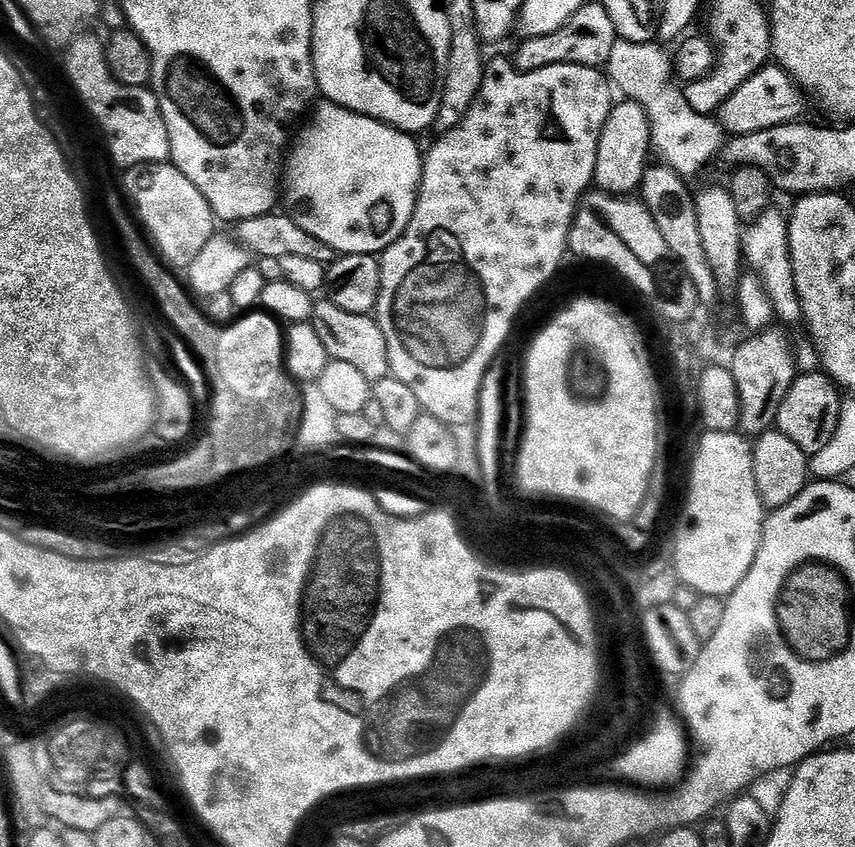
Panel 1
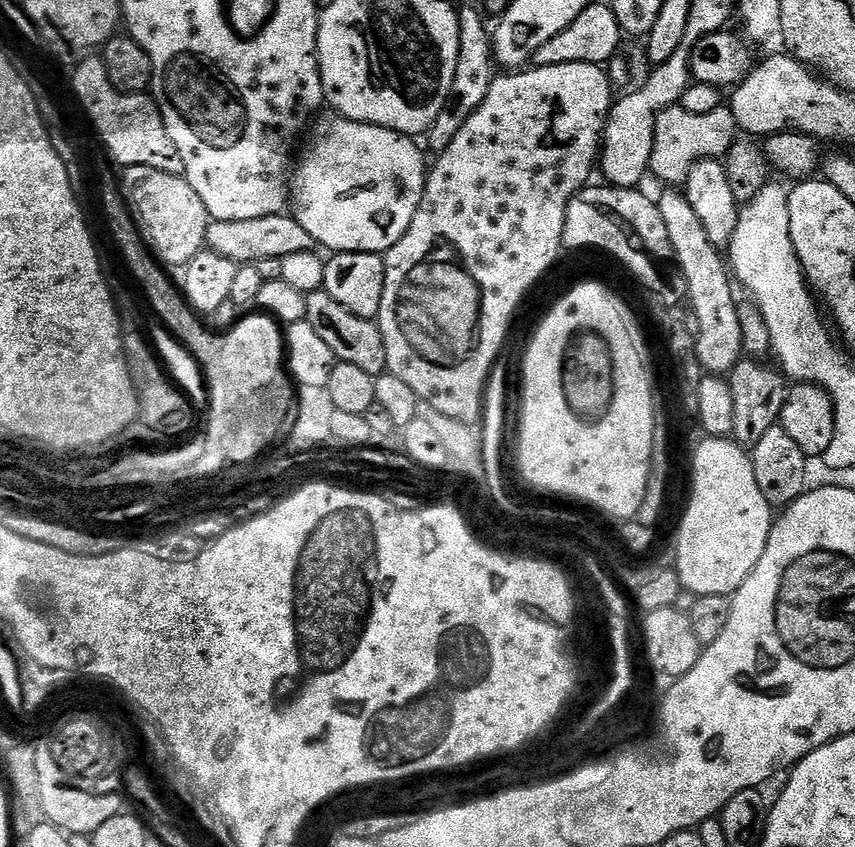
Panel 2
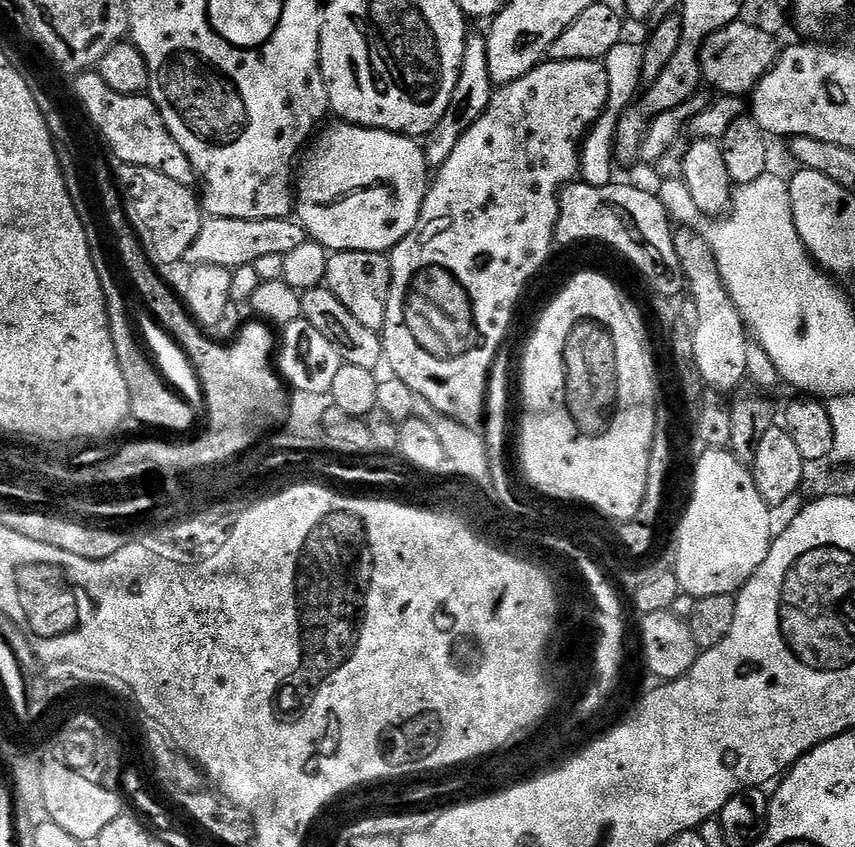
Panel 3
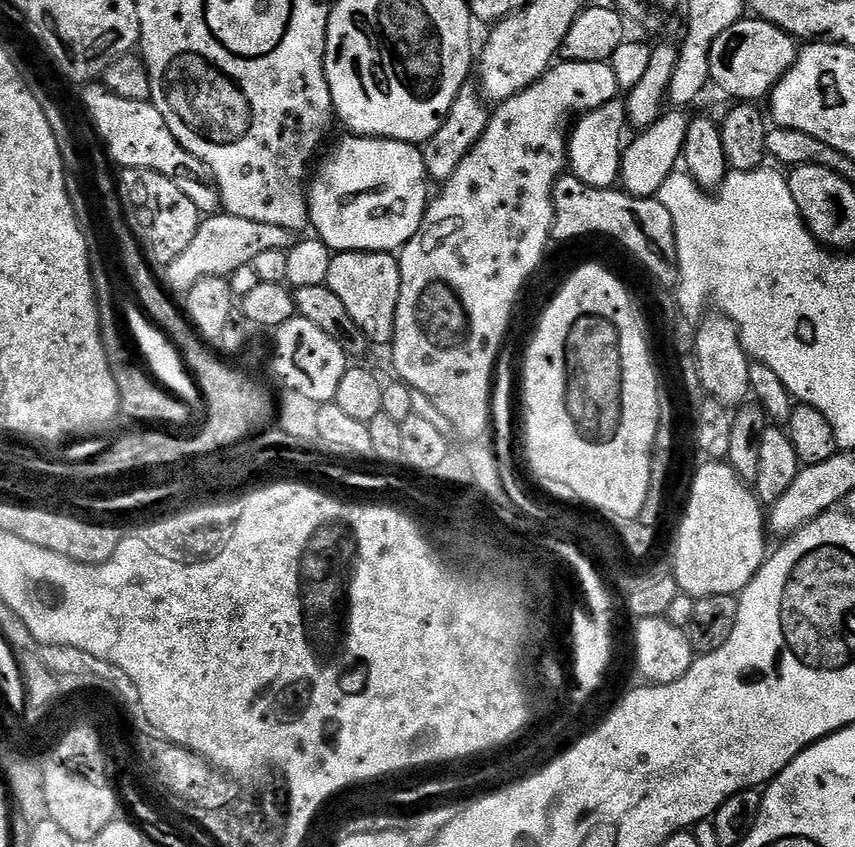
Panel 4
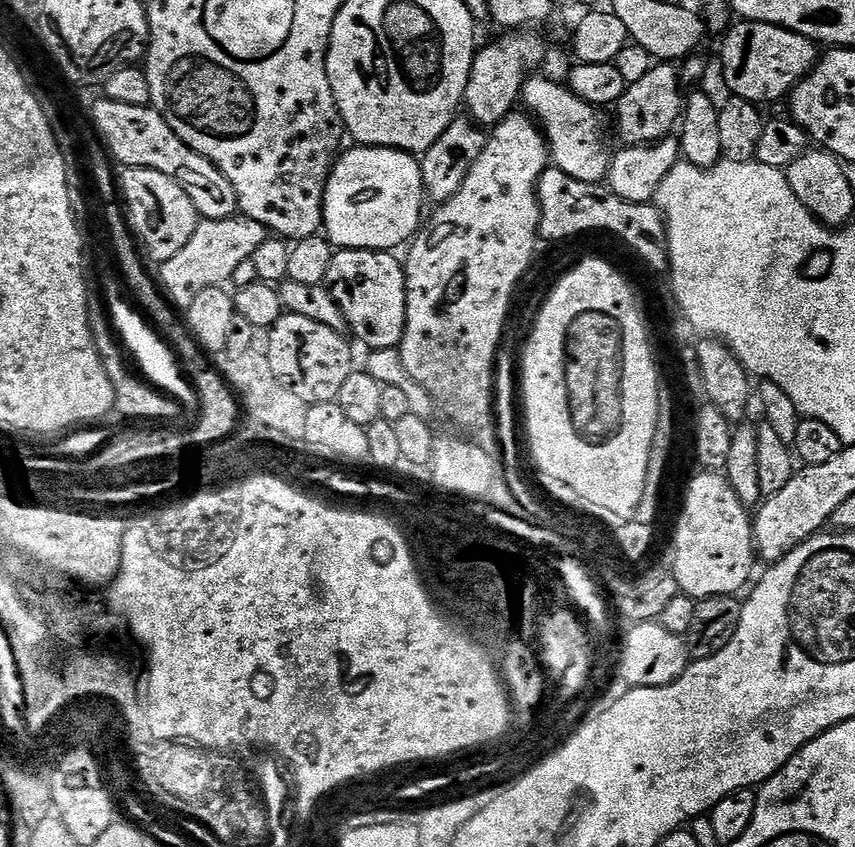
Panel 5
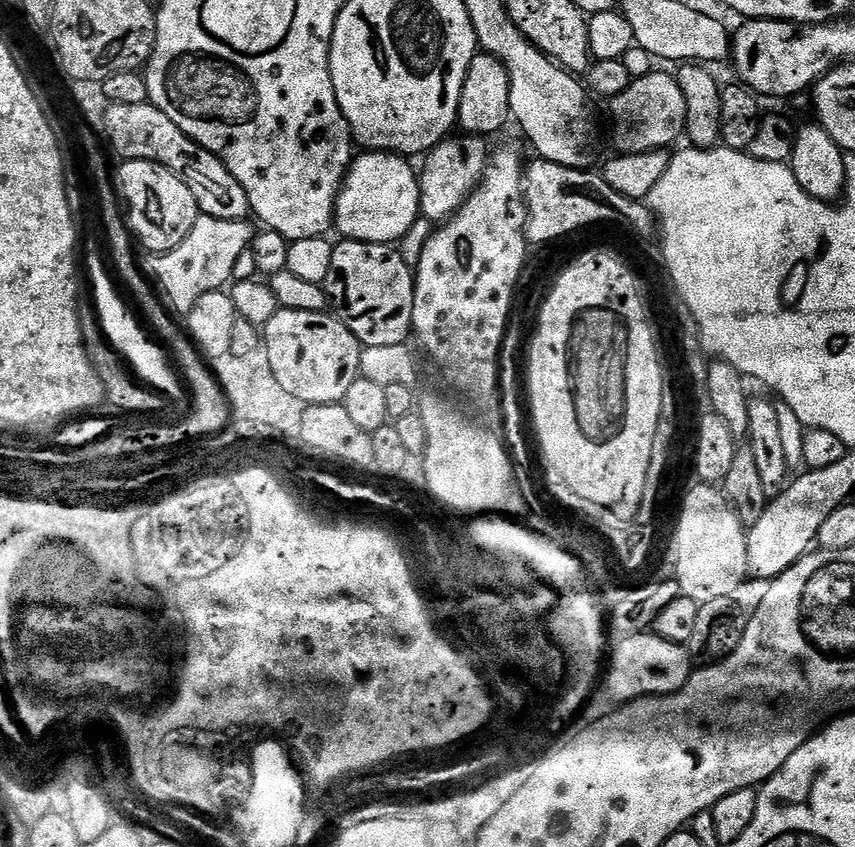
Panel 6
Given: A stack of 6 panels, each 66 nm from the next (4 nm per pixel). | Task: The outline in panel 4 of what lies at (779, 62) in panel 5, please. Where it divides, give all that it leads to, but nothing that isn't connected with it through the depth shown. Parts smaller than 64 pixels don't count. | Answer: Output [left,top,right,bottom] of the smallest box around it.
[710,18,798,102]

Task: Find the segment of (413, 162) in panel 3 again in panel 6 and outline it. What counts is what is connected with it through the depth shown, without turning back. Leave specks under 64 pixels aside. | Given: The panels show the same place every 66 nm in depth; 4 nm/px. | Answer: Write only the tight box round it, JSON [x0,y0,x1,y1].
[335,150,421,245]

